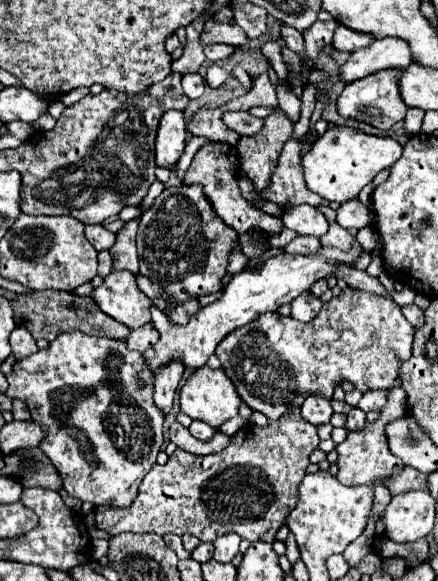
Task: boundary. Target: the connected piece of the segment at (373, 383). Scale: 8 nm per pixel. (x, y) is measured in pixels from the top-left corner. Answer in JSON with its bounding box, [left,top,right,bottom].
[215,286,415,420]

